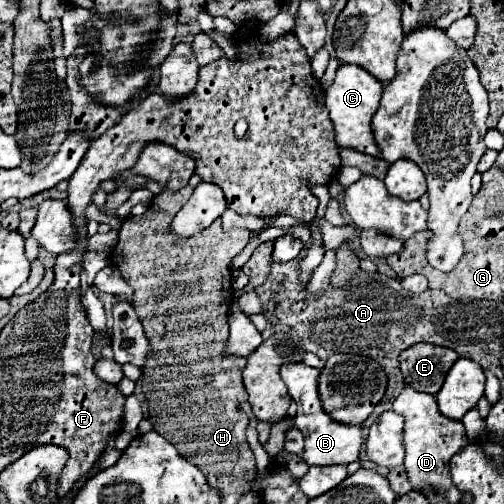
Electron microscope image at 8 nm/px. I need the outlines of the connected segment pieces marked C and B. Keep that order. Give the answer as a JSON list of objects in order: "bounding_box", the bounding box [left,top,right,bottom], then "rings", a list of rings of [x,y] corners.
[{"bounding_box":[324,64,382,156],"rings":[[[340,64],[334,82],[330,86],[324,86],[324,104],[330,110],[330,120],[334,122],[336,142],[340,148],[352,148],[362,154],[380,156],[380,150],[374,144],[370,128],[370,118],[378,108],[380,94],[382,94],[382,84],[372,74],[354,64]]]},{"bounding_box":[280,362,362,466],"rings":[[[302,362],[296,364],[282,364],[280,376],[290,390],[290,396],[298,404],[298,412],[294,416],[294,424],[304,434],[304,452],[302,460],[308,466],[334,466],[334,464],[350,464],[358,460],[360,446],[362,446],[362,428],[360,426],[344,426],[334,422],[328,414],[324,414],[320,398],[318,398],[318,374],[320,370],[310,368]]]}]

